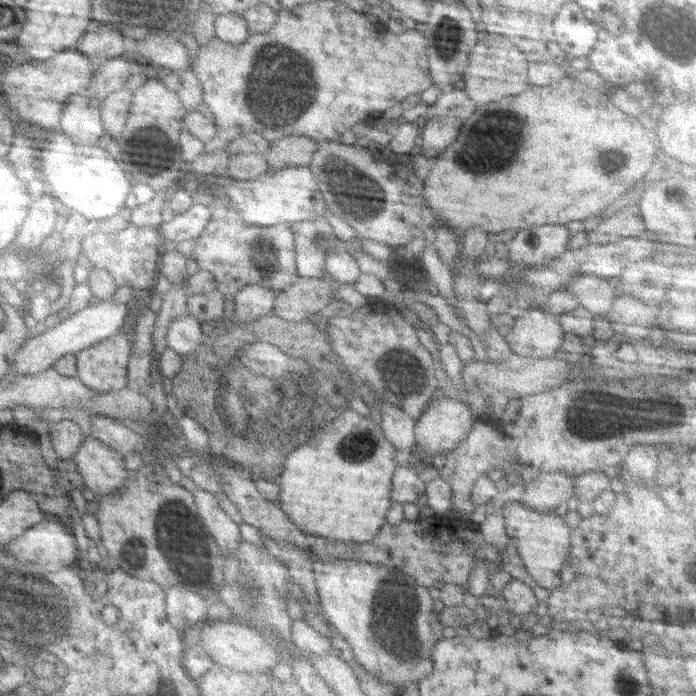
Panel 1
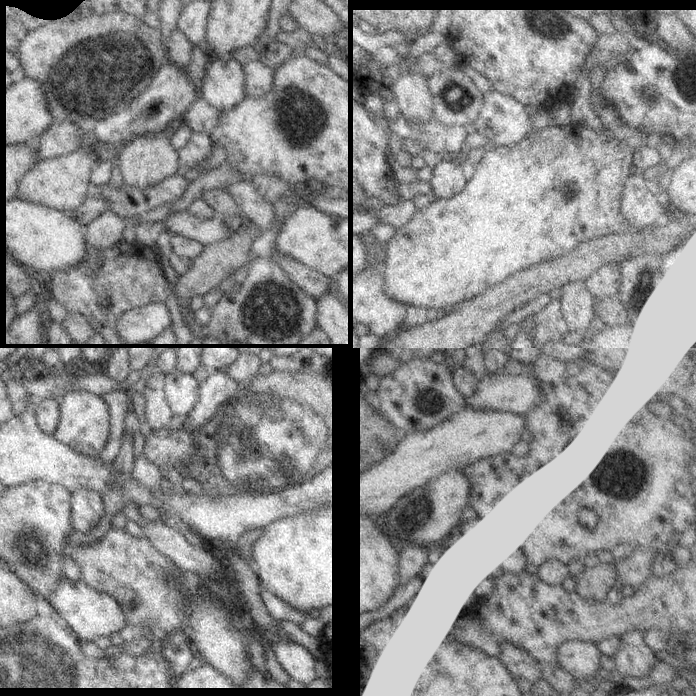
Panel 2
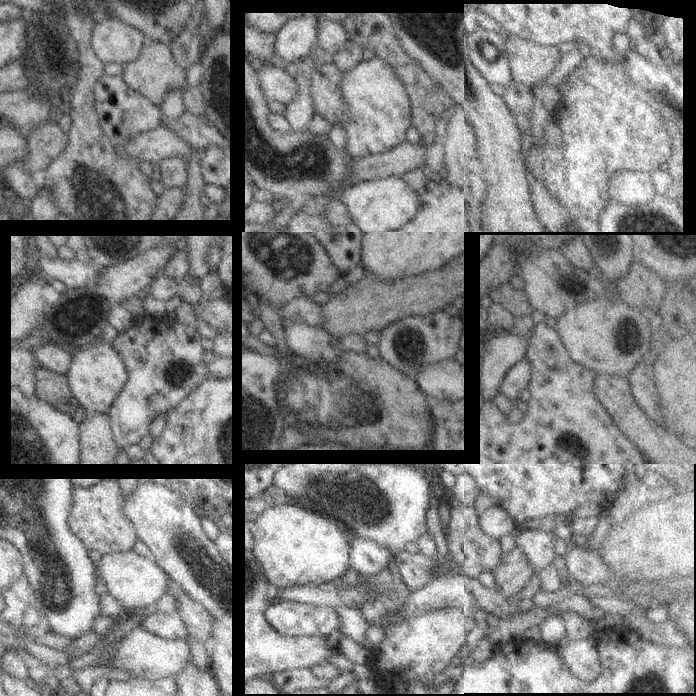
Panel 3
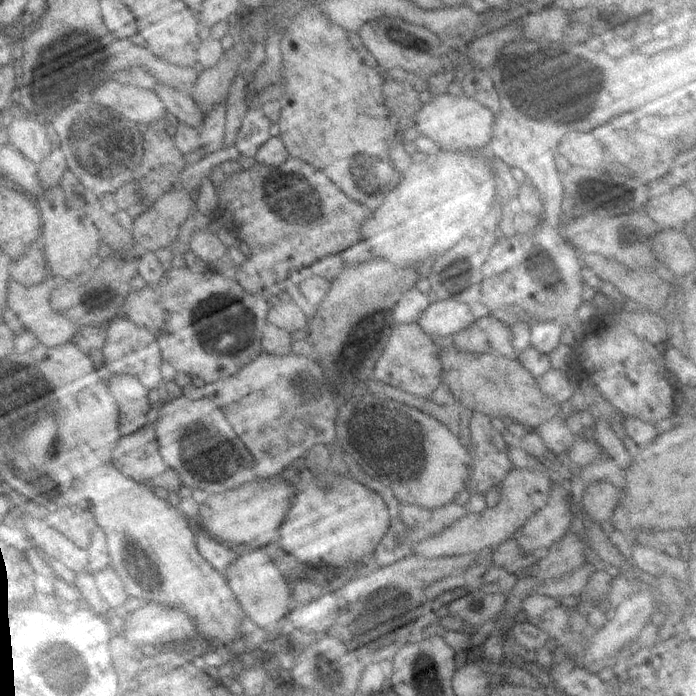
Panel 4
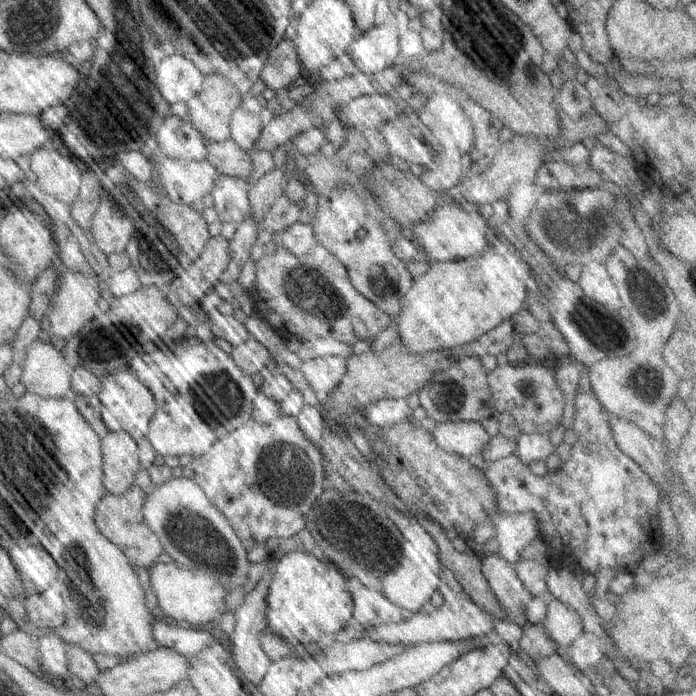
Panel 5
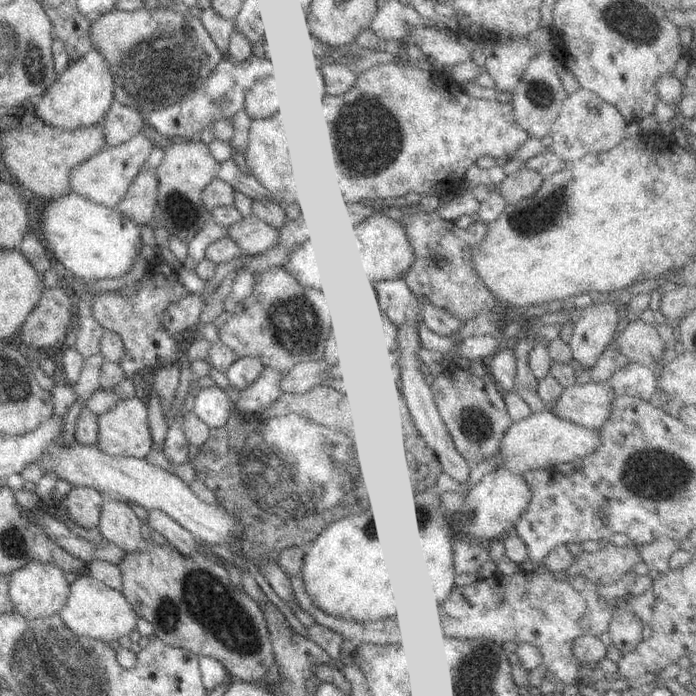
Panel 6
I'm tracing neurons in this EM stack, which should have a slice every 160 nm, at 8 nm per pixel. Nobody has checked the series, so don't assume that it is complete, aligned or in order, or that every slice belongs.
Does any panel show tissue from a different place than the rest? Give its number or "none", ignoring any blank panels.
none

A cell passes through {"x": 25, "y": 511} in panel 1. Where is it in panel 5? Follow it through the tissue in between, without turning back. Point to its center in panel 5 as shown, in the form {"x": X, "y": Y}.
{"x": 35, "y": 570}

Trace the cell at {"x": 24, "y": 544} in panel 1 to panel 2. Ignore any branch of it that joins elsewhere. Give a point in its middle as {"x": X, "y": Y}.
{"x": 90, "y": 614}

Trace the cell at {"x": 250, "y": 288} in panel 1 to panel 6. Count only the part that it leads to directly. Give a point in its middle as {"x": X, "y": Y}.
{"x": 255, "y": 397}

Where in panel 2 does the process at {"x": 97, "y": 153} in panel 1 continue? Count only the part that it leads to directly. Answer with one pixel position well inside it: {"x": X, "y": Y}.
{"x": 37, "y": 236}

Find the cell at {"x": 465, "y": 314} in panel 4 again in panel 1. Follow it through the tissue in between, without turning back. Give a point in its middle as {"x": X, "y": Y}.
{"x": 533, "y": 334}

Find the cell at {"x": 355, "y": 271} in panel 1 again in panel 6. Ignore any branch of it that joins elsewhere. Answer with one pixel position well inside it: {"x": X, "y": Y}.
{"x": 395, "y": 302}

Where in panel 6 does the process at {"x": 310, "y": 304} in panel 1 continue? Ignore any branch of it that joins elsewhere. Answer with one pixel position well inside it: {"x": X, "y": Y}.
{"x": 307, "y": 375}

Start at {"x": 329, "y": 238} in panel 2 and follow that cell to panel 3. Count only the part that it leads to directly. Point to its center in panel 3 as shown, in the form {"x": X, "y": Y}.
{"x": 378, "y": 206}

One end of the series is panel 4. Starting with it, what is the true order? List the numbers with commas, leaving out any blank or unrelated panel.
4, 5, 3, 2, 6, 1

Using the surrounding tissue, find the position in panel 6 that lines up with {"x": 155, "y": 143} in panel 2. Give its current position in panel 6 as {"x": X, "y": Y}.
{"x": 200, "y": 146}

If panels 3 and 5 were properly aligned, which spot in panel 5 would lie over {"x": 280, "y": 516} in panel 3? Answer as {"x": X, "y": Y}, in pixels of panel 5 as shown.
{"x": 302, "y": 552}

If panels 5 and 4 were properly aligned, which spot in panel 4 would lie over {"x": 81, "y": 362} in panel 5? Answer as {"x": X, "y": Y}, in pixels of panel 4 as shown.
{"x": 80, "y": 310}

